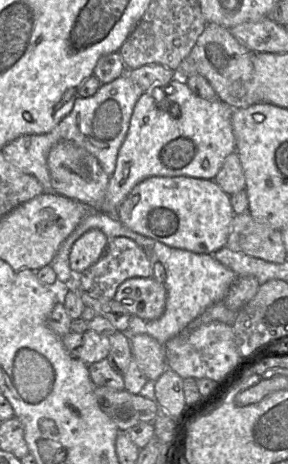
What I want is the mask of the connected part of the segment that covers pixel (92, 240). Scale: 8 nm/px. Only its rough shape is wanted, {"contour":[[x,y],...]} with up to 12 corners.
{"contour":[[97,228],[73,244],[70,268],[77,275],[104,253],[109,238]]}

